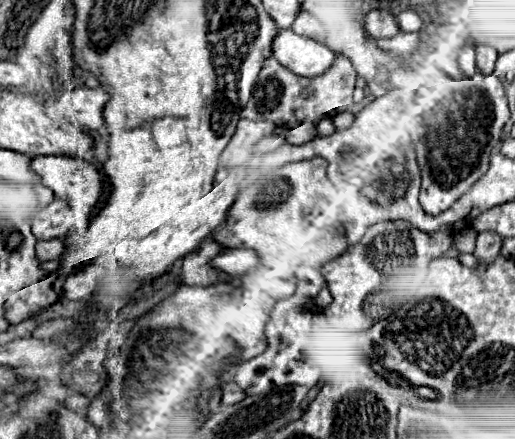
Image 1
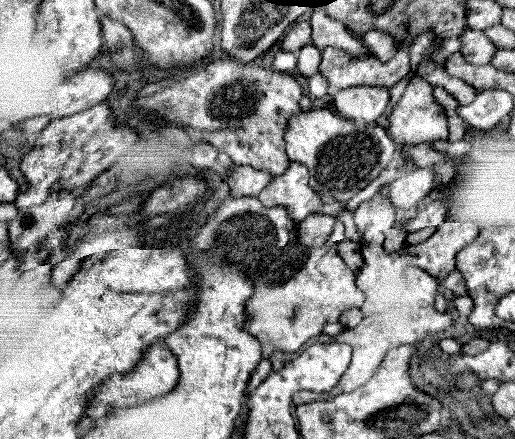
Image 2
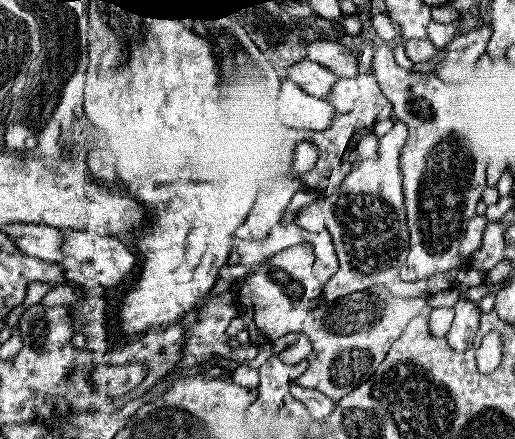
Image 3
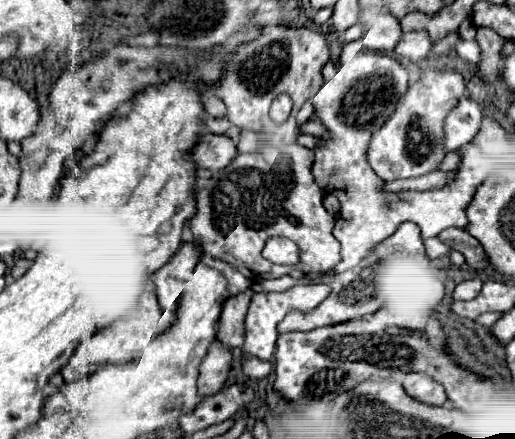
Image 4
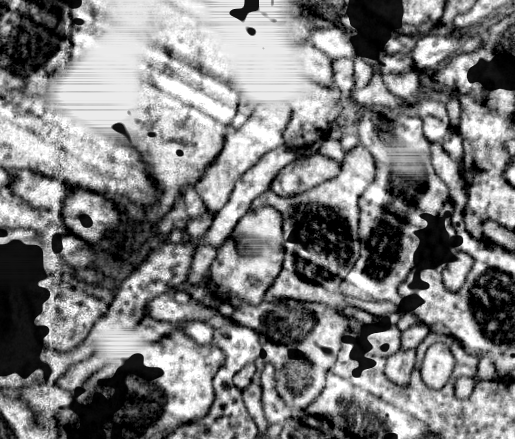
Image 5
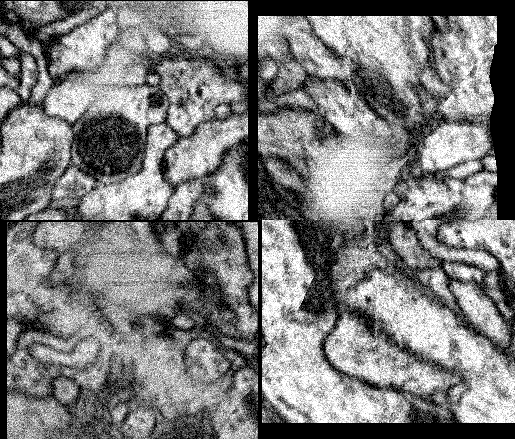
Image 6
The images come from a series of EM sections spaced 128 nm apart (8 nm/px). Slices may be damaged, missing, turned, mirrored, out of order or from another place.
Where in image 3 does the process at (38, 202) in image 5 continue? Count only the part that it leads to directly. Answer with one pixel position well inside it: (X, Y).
(35, 240)

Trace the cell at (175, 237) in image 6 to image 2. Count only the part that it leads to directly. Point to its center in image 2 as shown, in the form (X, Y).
(313, 231)

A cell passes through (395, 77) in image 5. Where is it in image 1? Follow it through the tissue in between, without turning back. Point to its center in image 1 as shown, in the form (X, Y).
(379, 25)

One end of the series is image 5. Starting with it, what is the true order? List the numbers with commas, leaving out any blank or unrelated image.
5, 3, 1, 4, 2, 6

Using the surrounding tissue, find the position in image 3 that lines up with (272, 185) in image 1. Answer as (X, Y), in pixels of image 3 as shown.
(259, 269)

